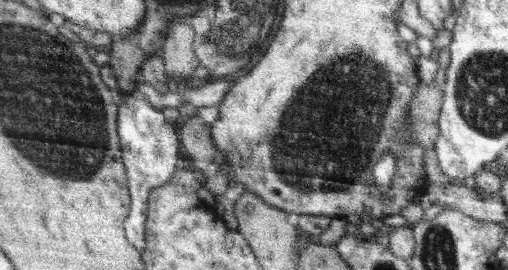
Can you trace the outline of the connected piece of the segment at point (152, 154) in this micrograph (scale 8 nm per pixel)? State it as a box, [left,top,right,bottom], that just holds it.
[116,93,180,250]

